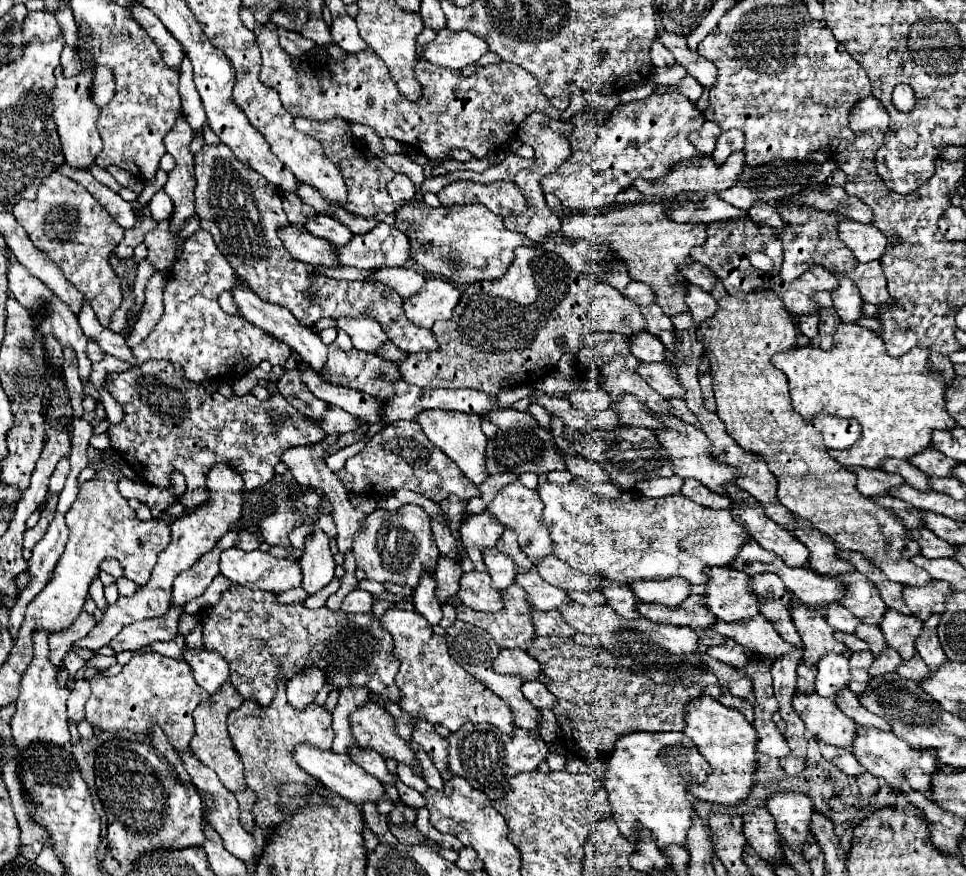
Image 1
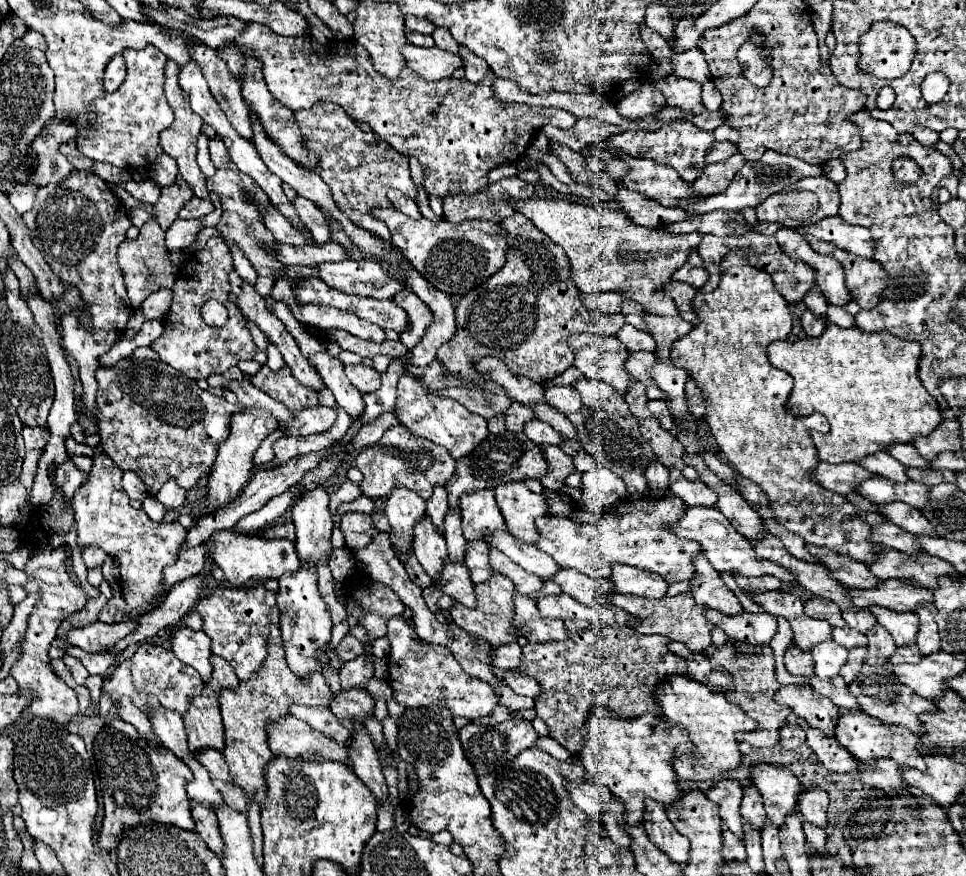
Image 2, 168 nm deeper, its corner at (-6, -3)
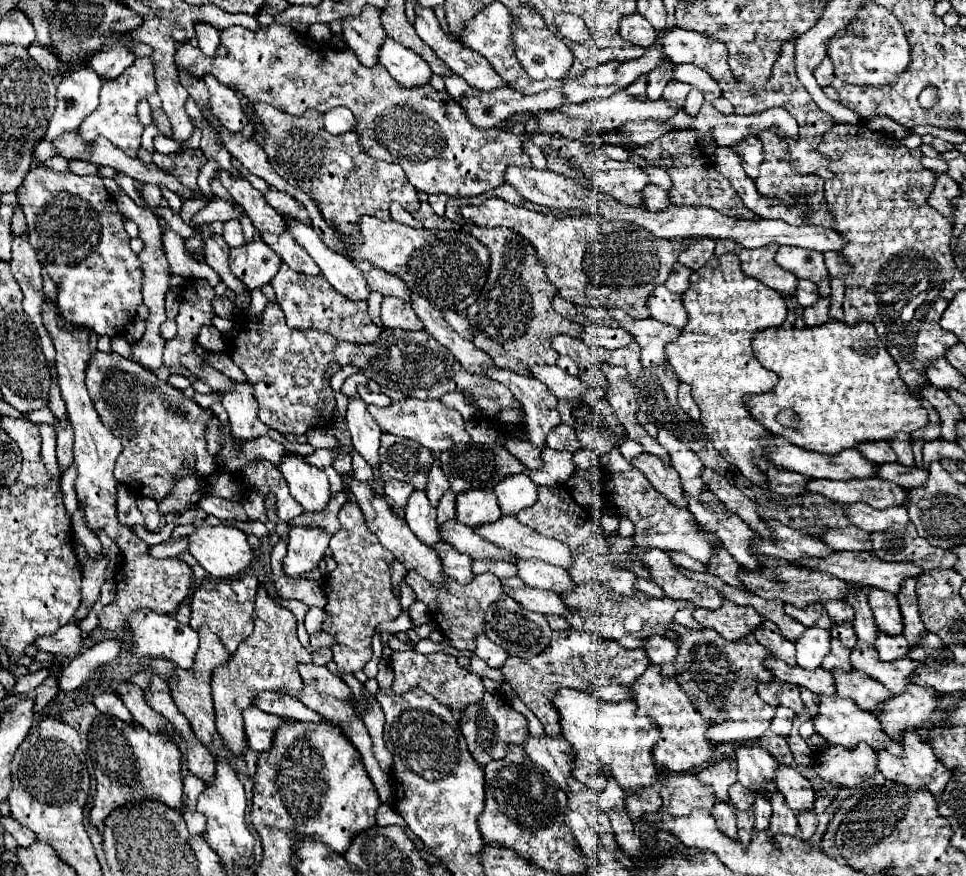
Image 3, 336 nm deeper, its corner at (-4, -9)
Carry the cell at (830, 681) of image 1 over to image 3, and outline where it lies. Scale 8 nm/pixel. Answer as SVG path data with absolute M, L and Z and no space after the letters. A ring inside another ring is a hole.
M807 628L807 632L803 632L803 636L799 636L799 640L793 642L795 644L795 660L801 668L813 670L817 666L821 666L821 660L827 656L829 652L829 644L831 644L831 636L829 630L823 628Z

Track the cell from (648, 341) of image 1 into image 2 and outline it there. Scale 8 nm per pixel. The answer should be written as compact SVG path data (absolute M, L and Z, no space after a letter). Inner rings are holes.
M625 324L617 334L617 340L625 344L625 348L629 352L655 352L657 350L657 344L653 342L653 336L649 332L643 332L643 330L637 330L633 328L631 324Z

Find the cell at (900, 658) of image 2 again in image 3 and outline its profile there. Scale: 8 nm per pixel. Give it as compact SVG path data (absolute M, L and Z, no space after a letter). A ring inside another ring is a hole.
M879 630L879 640L875 642L875 648L881 656L881 660L893 660L893 658L901 658L901 656L907 656L907 640L897 634L897 636L889 636L885 632Z

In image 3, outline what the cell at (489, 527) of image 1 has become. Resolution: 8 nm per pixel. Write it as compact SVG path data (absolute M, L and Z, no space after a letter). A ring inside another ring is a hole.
M471 490L457 494L457 520L467 526L495 522L501 516L493 490Z

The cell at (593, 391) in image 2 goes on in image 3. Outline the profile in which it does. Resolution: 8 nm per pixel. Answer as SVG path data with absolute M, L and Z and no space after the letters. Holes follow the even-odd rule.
M537 364L531 366L529 372L541 380L551 394L555 394L557 398L579 398L585 394L587 384L583 384L583 380L569 376L565 370L561 370L559 366L545 366L545 364Z

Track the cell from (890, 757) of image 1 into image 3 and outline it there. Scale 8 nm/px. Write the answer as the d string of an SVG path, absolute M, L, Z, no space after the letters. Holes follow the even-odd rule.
M835 694L835 696L819 696L817 698L817 706L819 706L819 712L813 716L813 724L815 724L817 734L821 734L829 744L839 744L839 746L845 746L845 748L853 748L859 740L863 740L873 750L881 750L883 748L883 750L887 750L891 754L903 754L901 742L891 740L881 730L881 724L877 720L877 716L867 712L867 710L861 710L855 702Z

